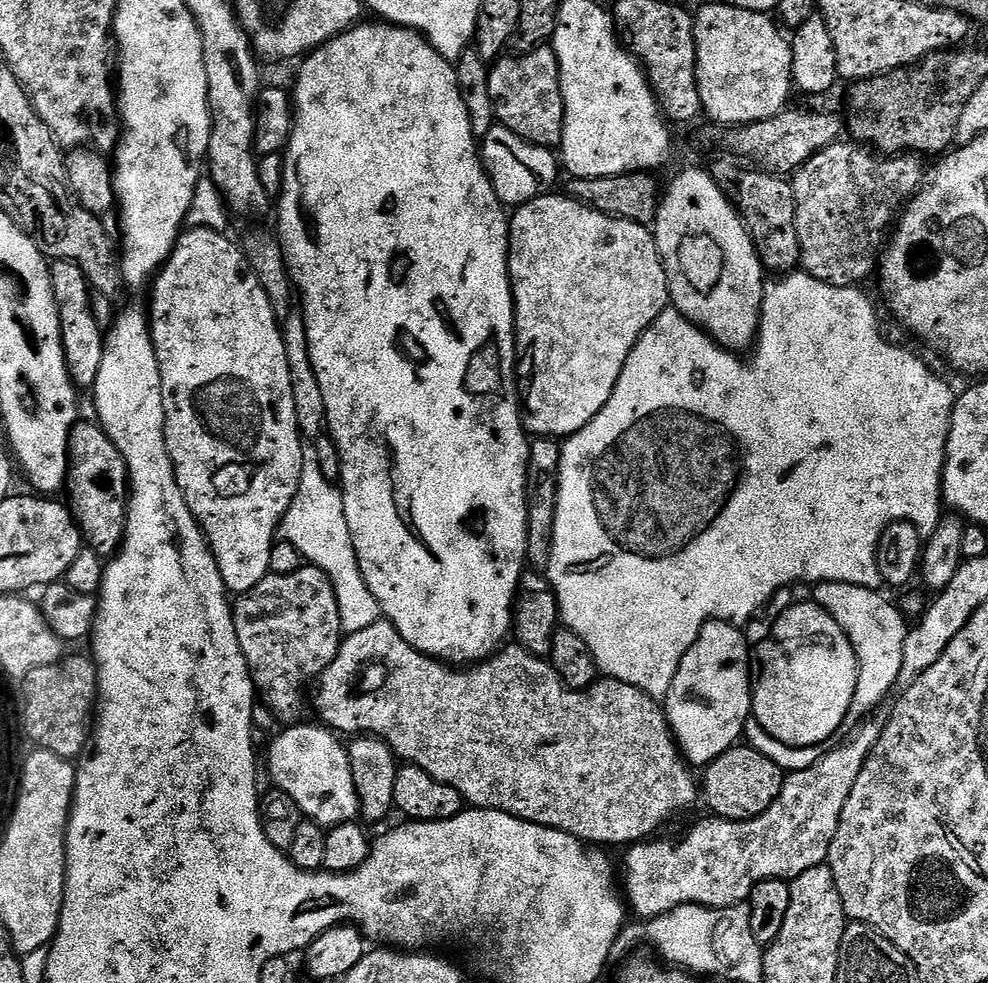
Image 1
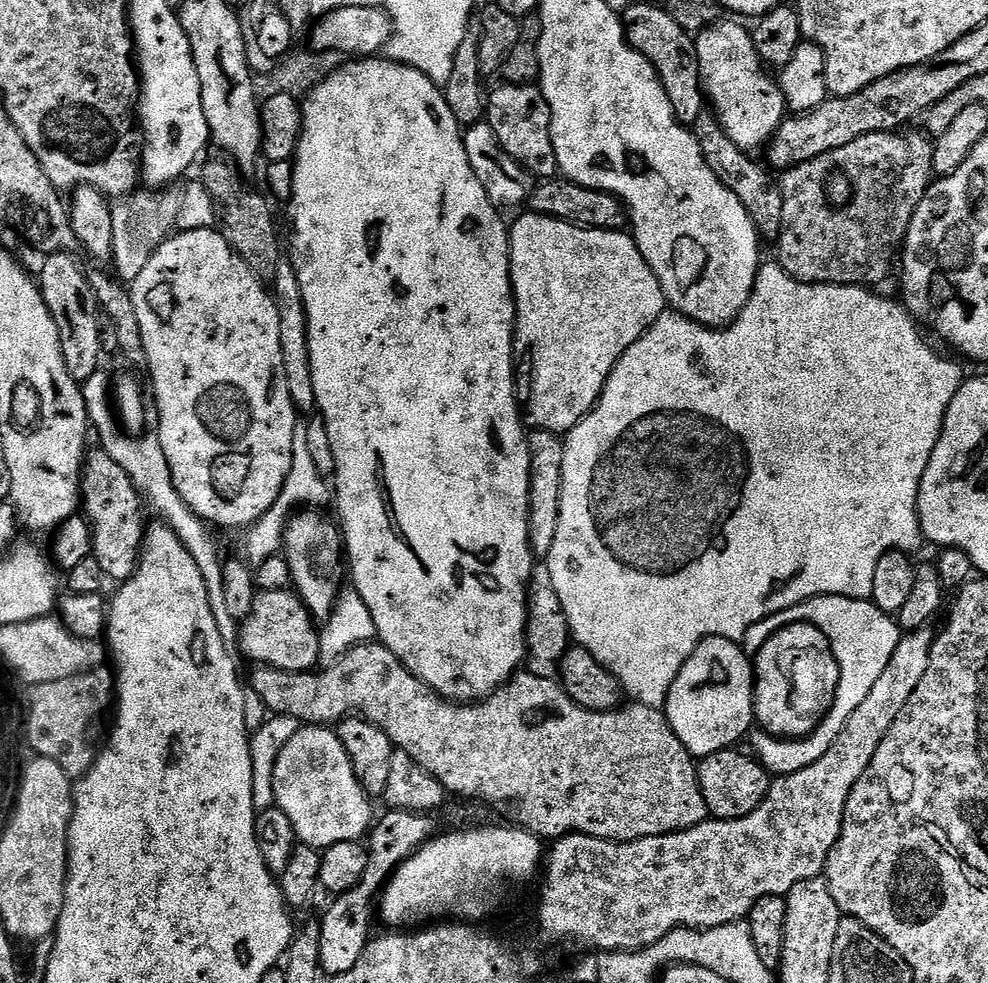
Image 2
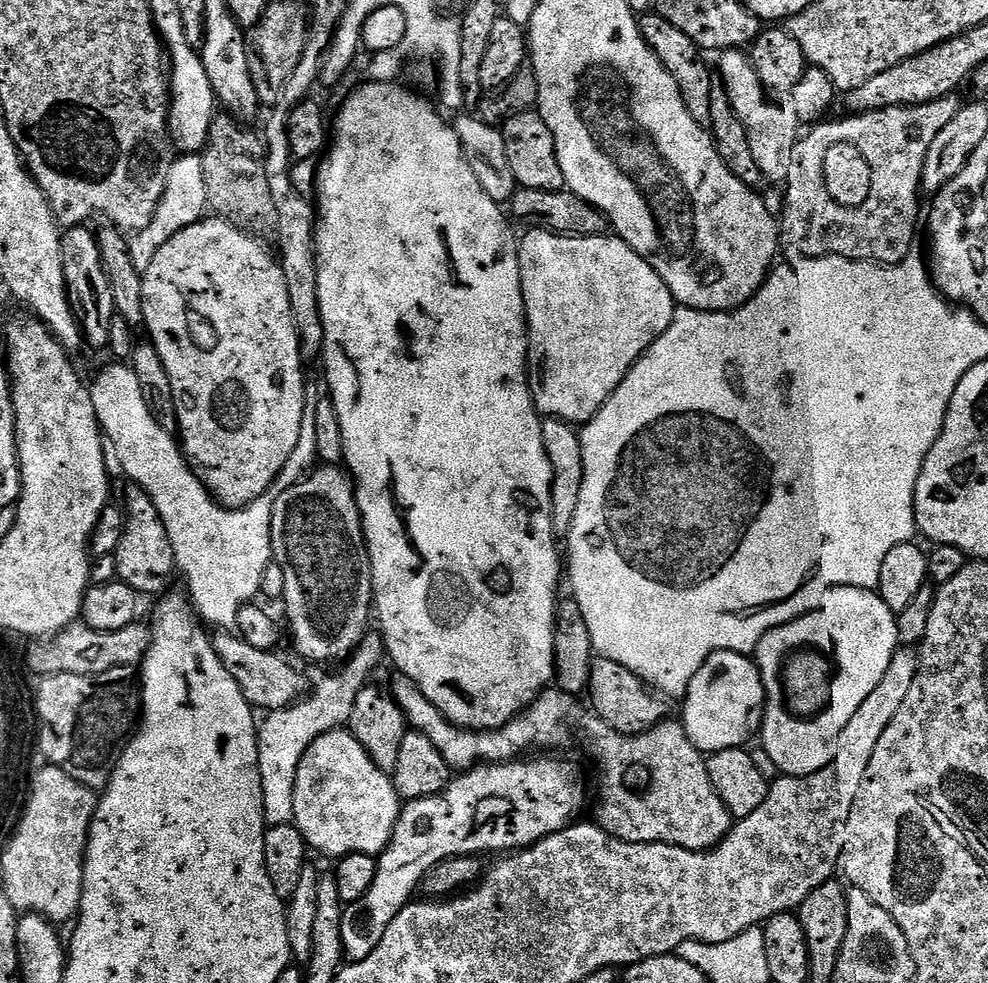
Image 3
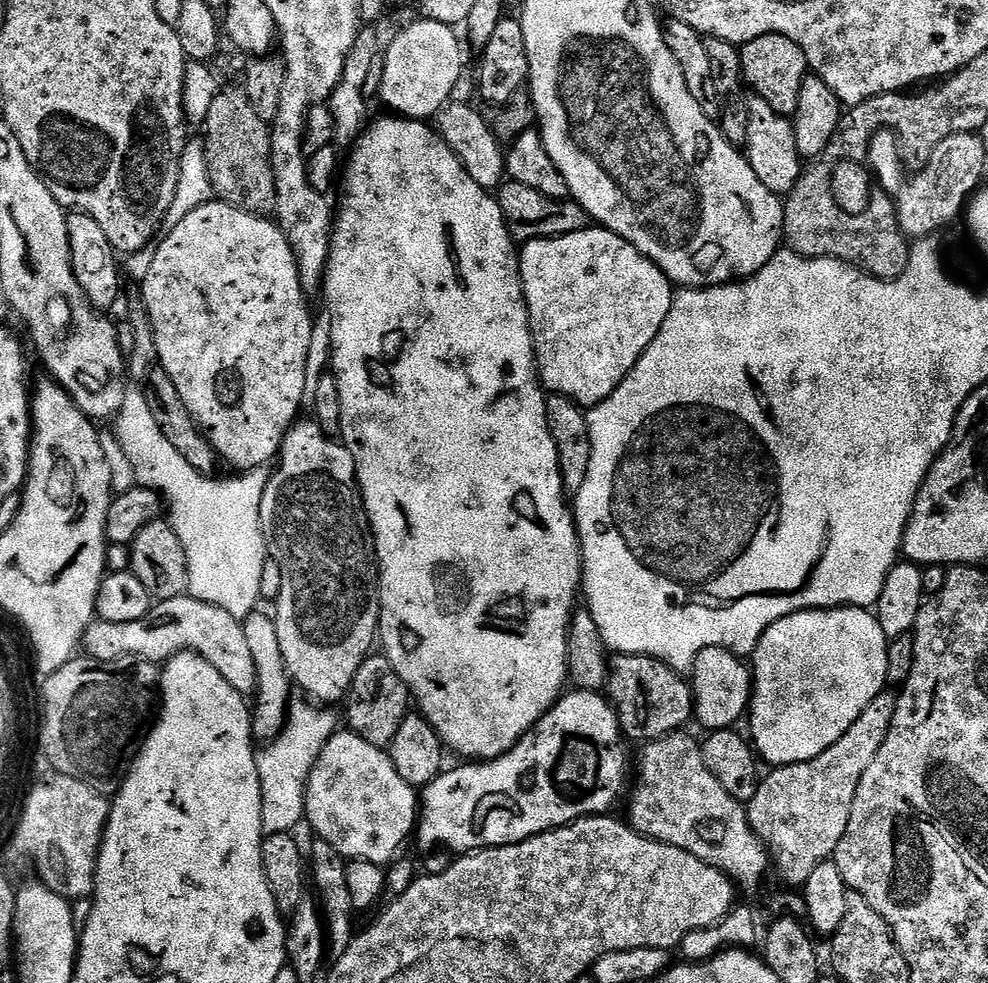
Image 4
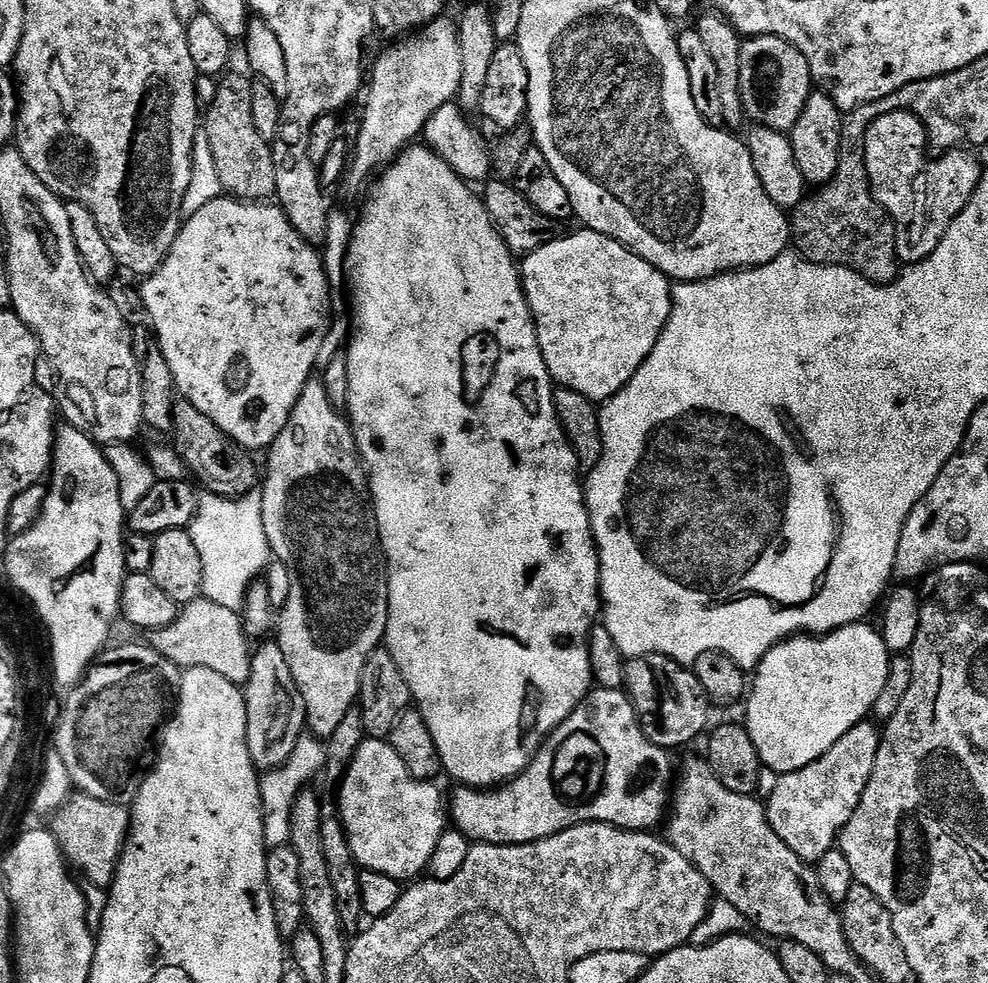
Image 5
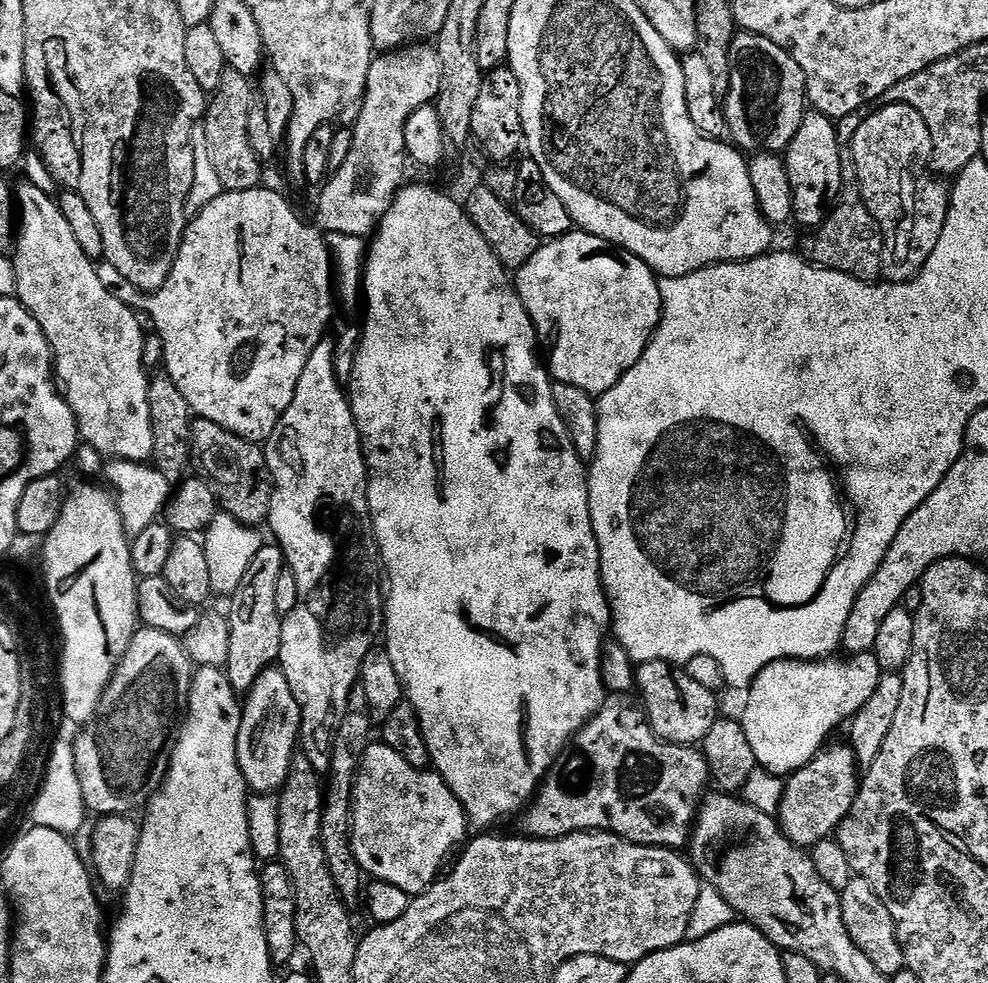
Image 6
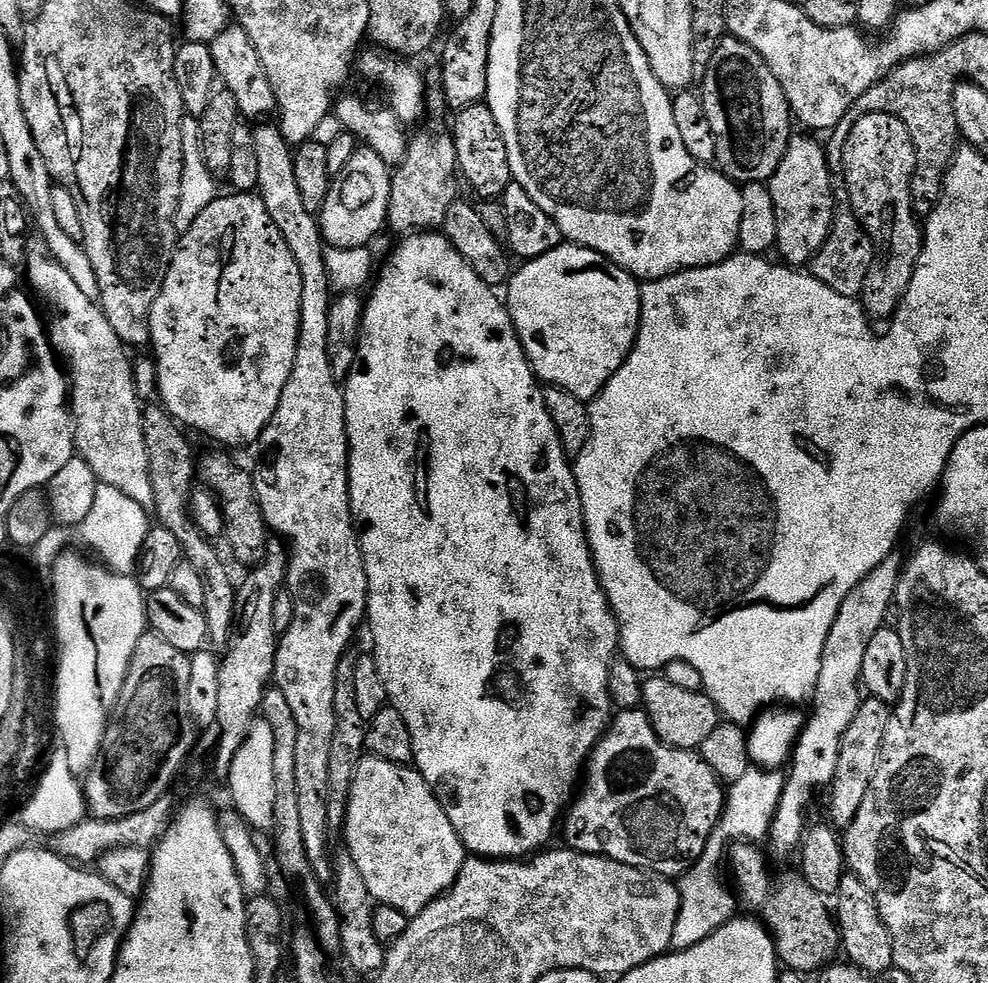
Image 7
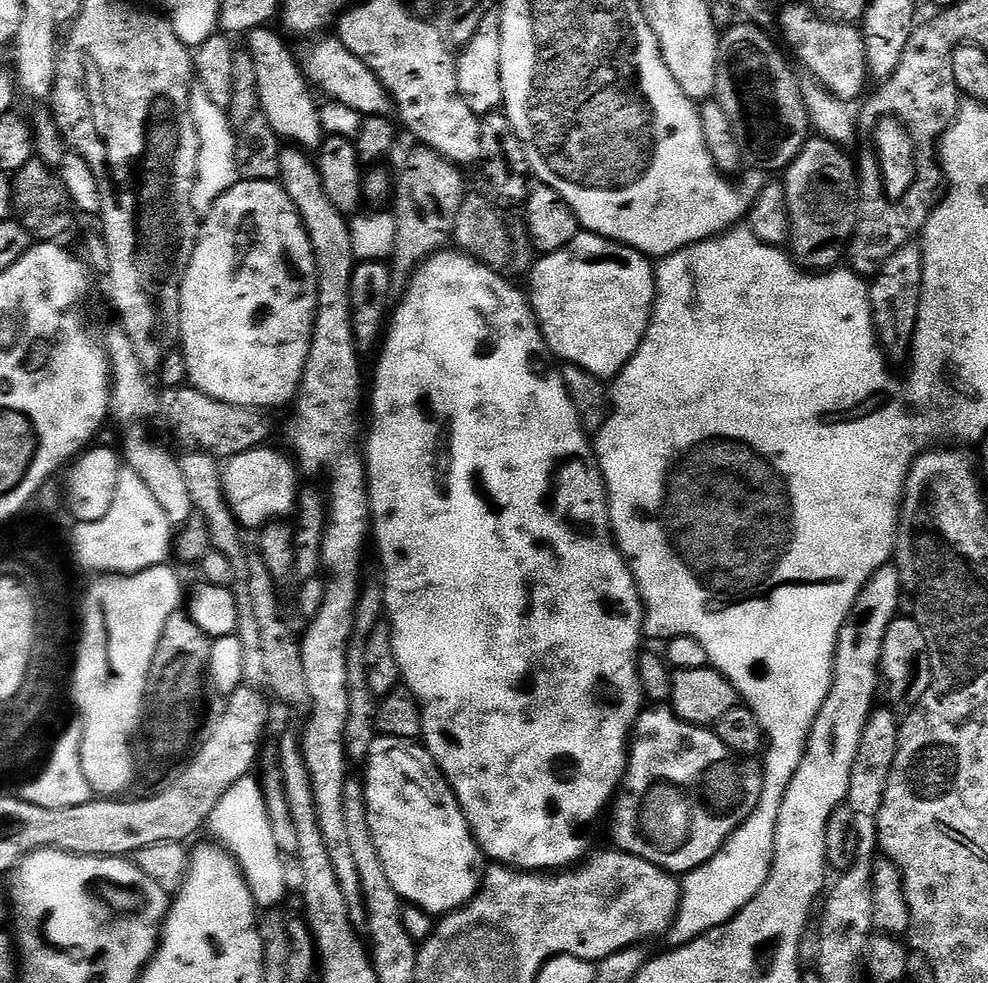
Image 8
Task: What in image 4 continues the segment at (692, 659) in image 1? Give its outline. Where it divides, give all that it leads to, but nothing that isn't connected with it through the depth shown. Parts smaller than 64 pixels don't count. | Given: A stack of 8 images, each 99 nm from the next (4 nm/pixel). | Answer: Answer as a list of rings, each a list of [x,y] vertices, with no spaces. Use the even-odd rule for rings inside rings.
[[[702,648],[696,659],[690,665],[690,683],[692,685],[692,695],[694,697],[694,716],[704,730],[728,730],[740,719],[745,719],[750,708],[752,699],[752,673],[749,665],[741,657],[735,656],[726,648]]]

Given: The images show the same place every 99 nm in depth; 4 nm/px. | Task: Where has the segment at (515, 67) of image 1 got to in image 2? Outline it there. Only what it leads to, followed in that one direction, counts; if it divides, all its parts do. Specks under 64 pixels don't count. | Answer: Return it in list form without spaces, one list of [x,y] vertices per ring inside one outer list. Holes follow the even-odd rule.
[[[501,83],[499,87],[500,89],[498,89],[497,92],[493,91],[488,97],[486,123],[494,130],[494,134],[500,139],[500,144],[504,150],[509,152],[515,160],[519,160],[520,163],[532,173],[533,177],[555,177],[558,172],[558,161],[556,159],[556,147],[552,141],[552,110],[548,105],[548,99],[535,83]]]

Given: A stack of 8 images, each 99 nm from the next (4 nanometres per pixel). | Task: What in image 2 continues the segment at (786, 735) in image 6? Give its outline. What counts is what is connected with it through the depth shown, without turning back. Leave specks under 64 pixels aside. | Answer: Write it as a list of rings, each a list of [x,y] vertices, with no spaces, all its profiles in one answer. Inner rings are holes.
[[[822,596],[819,597],[820,612],[828,616],[822,620],[822,627],[827,633],[833,648],[836,649],[836,660],[840,663],[840,686],[836,691],[836,701],[820,725],[811,734],[803,738],[772,738],[769,744],[760,744],[754,749],[765,768],[776,774],[797,772],[822,758],[830,746],[846,730],[846,722],[858,706],[874,690],[874,682],[882,678],[882,670],[890,662],[898,646],[902,632],[897,621],[884,612],[871,599],[857,600],[855,596]]]

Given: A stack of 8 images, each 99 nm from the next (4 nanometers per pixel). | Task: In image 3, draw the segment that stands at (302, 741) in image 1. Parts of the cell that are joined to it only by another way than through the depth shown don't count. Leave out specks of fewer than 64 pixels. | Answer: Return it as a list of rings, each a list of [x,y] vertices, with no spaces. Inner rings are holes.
[[[343,727],[321,734],[301,754],[293,782],[292,819],[311,851],[313,848],[316,852],[325,852],[331,858],[339,858],[347,852],[376,856],[384,851],[392,836],[401,803],[402,797],[392,783],[391,775],[381,770],[359,740]]]

